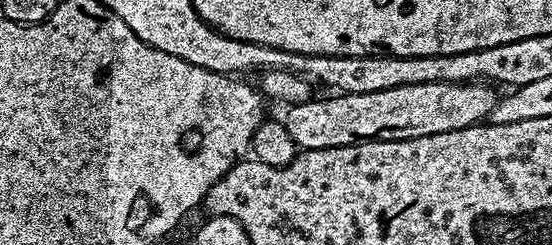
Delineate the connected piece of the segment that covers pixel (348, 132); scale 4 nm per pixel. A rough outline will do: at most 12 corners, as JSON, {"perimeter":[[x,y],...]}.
{"perimeter":[[482,81],[334,93],[285,108],[303,151],[489,120]]}

